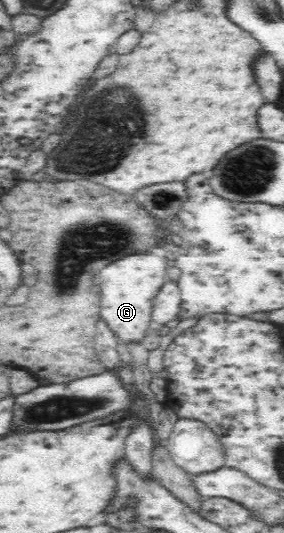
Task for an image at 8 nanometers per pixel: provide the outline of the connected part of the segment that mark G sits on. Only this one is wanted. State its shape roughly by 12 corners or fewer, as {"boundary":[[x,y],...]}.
{"boundary":[[139,253],[97,273],[99,315],[121,349],[153,329],[168,259]]}

